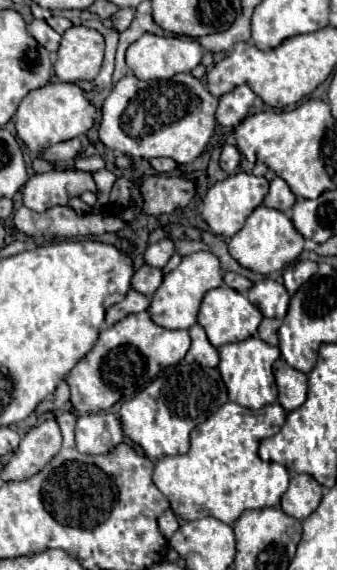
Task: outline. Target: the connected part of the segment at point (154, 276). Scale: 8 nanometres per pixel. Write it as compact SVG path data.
M144 264L142 268L138 268L132 276L132 288L144 296L152 296L156 292L156 288L162 284L162 270L152 268L148 264Z

